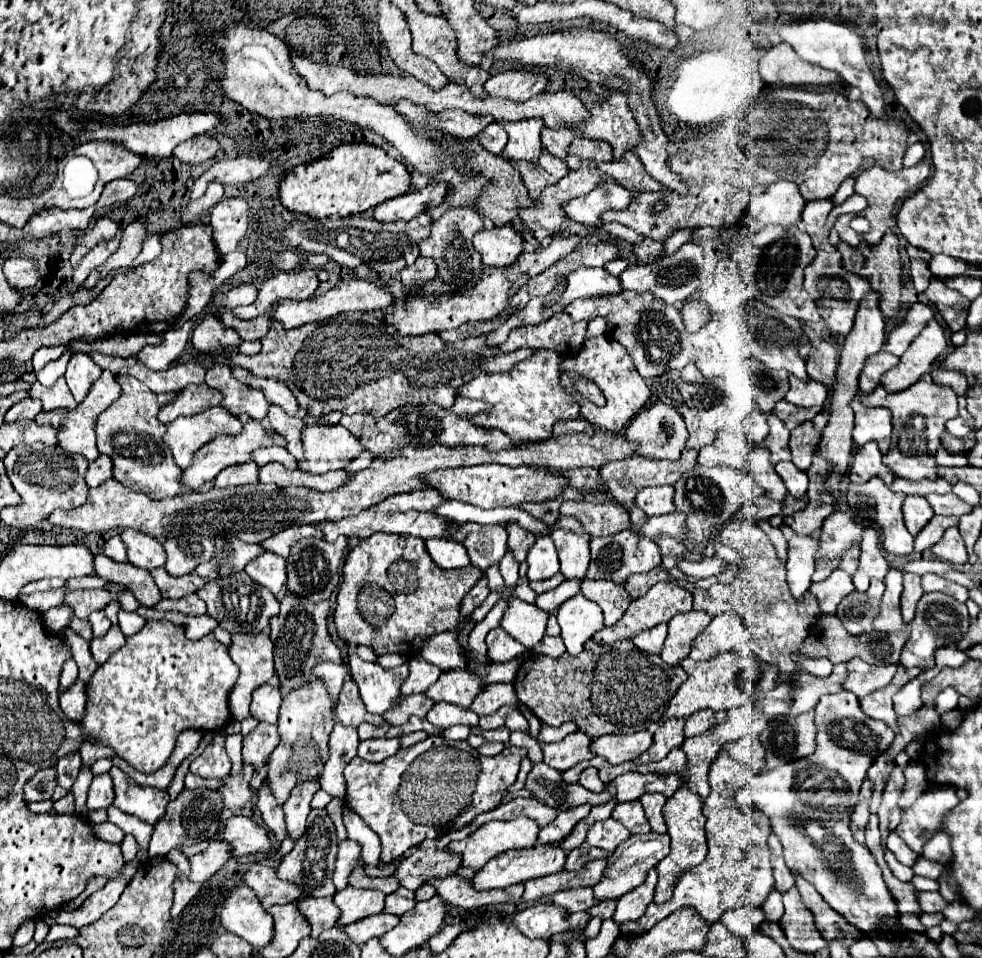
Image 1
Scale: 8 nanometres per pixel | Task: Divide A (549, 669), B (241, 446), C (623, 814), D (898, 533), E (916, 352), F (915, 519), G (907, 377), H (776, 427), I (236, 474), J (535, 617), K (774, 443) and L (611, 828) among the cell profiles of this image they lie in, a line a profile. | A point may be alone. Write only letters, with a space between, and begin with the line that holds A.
A
B
C
D
E G
F
H K
I
J
L

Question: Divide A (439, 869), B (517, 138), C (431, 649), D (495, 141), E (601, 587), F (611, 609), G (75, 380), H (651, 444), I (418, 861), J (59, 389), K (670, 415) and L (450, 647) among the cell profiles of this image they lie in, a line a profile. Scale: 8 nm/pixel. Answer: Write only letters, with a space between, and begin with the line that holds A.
A I
B
C L
D
E F
G
H K
J

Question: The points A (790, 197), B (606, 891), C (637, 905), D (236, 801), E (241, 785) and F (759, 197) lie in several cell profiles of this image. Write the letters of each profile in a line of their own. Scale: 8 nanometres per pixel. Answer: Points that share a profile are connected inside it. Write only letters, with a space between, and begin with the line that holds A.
A F
B
C
D E

